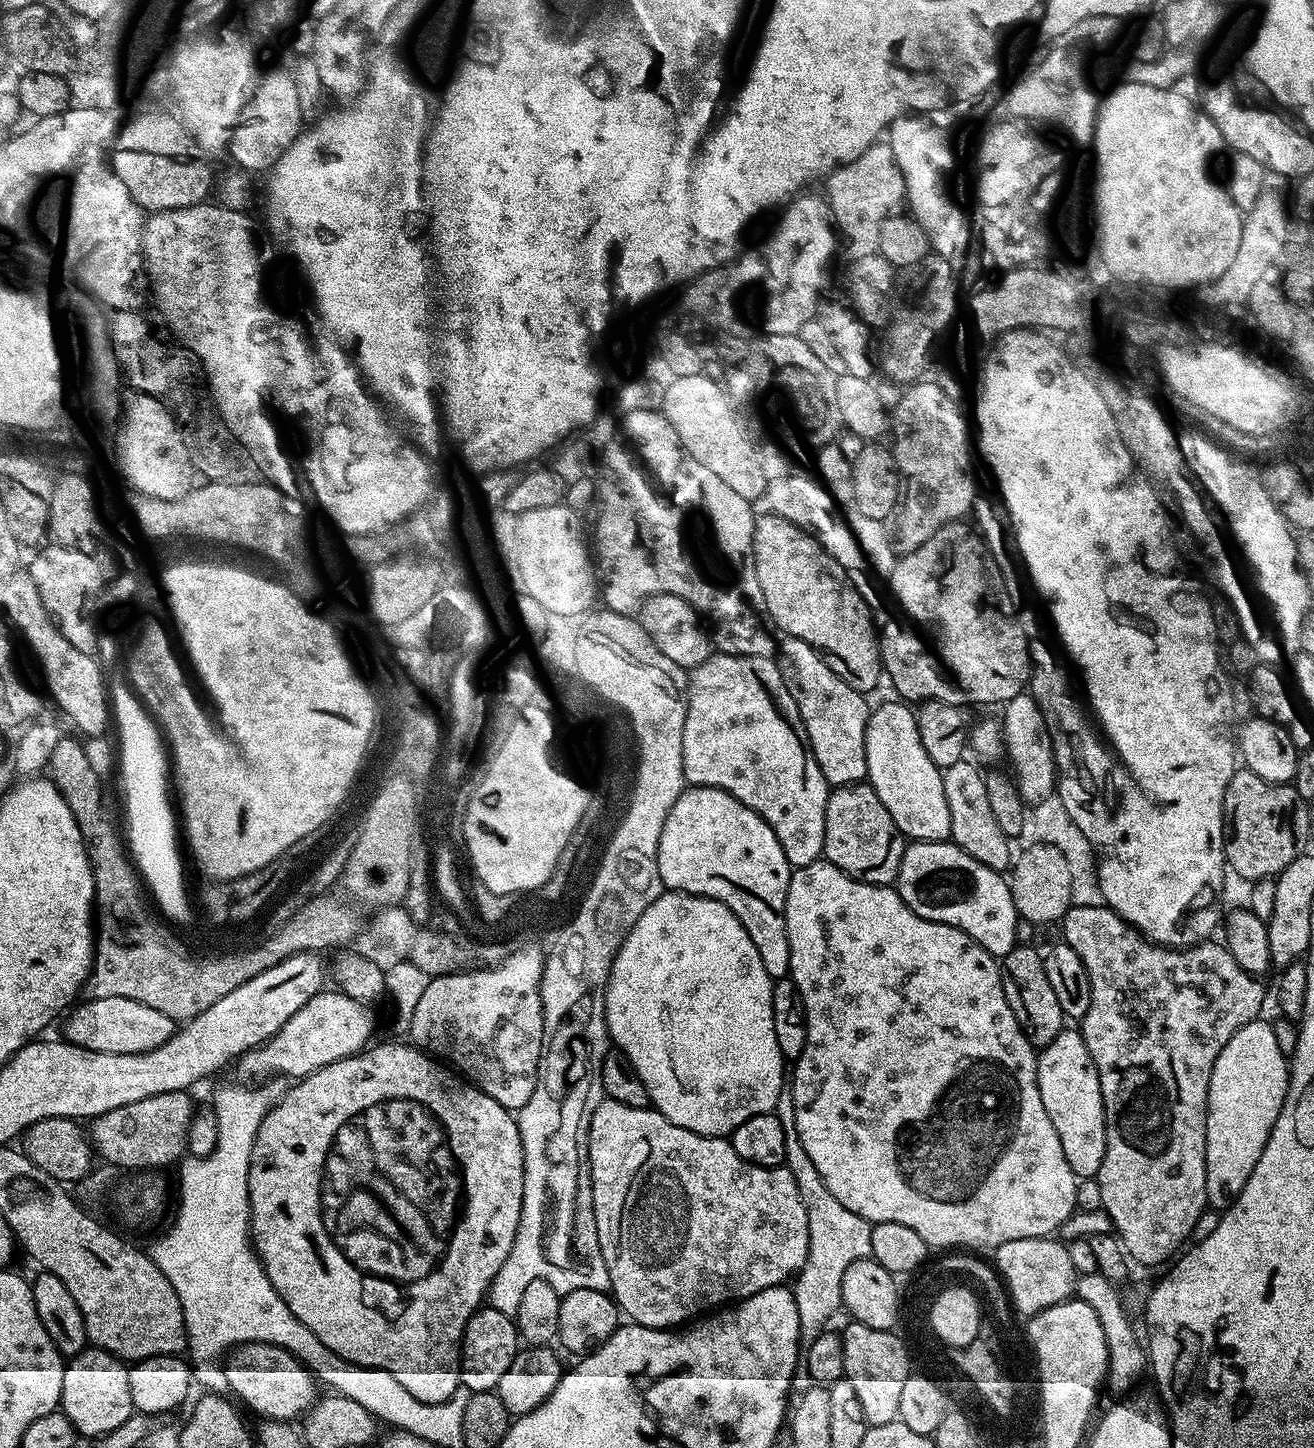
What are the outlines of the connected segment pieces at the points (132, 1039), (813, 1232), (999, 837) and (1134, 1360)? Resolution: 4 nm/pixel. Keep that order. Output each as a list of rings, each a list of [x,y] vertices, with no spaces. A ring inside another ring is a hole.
[[[111,996],[85,999],[83,1003],[77,1003],[67,1013],[68,1021],[64,1024],[62,1036],[68,1043],[82,1046],[86,1050],[102,1054],[142,1054],[162,1046],[176,1033],[178,1027],[177,1021],[162,1014],[162,1010],[154,1010],[154,1006],[134,1002],[134,998]]]
[[[791,1091],[778,1094],[775,1113],[778,1122],[782,1122],[782,1134],[786,1134],[786,1158],[784,1164],[794,1174],[794,1182],[798,1182],[798,1194],[802,1194],[802,1206],[806,1206],[810,1246],[806,1254],[806,1262],[794,1277],[791,1285],[792,1293],[798,1306],[798,1322],[800,1323],[800,1339],[807,1342],[818,1338],[829,1327],[832,1315],[841,1311],[842,1274],[850,1267],[850,1262],[858,1262],[871,1257],[871,1230],[873,1225],[866,1218],[854,1214],[854,1210],[846,1210],[830,1190],[826,1190],[826,1182],[818,1178],[818,1170],[814,1170],[814,1162],[810,1162],[806,1150],[802,1150],[802,1142],[798,1138],[798,1130],[794,1122],[794,1102]]]
[[[961,758],[956,764],[945,767],[940,774],[942,794],[946,798],[946,810],[950,814],[950,840],[962,850],[966,850],[970,858],[982,862],[982,866],[990,866],[996,872],[1003,873],[1009,867],[1014,852],[1008,849],[1009,837],[1005,836],[1004,831],[994,822],[988,803],[984,801],[985,777],[980,777],[976,773],[977,765],[972,764],[967,764],[967,759]]]
[[[1099,1272],[1094,1275],[1080,1276],[1077,1279],[1077,1297],[1094,1310],[1102,1323],[1102,1332],[1106,1335],[1109,1366],[1106,1377],[1107,1389],[1109,1387],[1118,1394],[1117,1396],[1124,1396],[1134,1390],[1132,1389],[1134,1383],[1141,1378],[1143,1372],[1145,1375],[1148,1363],[1147,1349],[1143,1346],[1141,1337],[1139,1340],[1117,1290],[1119,1290],[1117,1285]]]

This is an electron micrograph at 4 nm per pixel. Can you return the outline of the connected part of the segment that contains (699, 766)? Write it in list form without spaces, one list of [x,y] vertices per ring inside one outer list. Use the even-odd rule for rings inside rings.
[[[710,654],[706,658],[706,662],[702,662],[697,668],[691,669],[687,673],[688,689],[682,692],[684,721],[682,721],[678,729],[678,765],[680,767],[680,774],[689,785],[697,788],[717,788],[722,792],[728,792],[733,799],[740,804],[746,805],[750,811],[756,813],[772,829],[773,835],[776,836],[776,841],[784,849],[784,856],[788,859],[788,863],[793,869],[810,866],[810,862],[821,859],[824,849],[822,812],[818,807],[818,800],[812,797],[812,792],[808,789],[810,764],[806,759],[804,745],[801,744],[799,738],[796,736],[796,731],[788,725],[788,721],[780,713],[780,709],[777,708],[776,703],[772,701],[772,696],[768,693],[767,686],[764,685],[763,675],[752,664],[755,663],[746,656]]]

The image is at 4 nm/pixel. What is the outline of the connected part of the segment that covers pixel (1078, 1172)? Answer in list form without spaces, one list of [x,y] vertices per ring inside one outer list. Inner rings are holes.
[[[1076,1030],[1057,1034],[1036,1057],[1038,1094],[1054,1130],[1058,1130],[1058,1142],[1062,1142],[1062,1154],[1070,1162],[1070,1170],[1078,1178],[1095,1178],[1106,1154],[1106,1122],[1104,1103],[1098,1070],[1088,1053],[1083,1036]]]

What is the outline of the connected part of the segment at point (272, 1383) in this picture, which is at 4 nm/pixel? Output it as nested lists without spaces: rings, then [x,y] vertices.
[[[246,1343],[237,1345],[227,1357],[226,1382],[231,1390],[263,1419],[293,1421],[307,1415],[320,1397],[319,1383],[311,1369],[295,1357],[293,1351],[270,1343]]]

